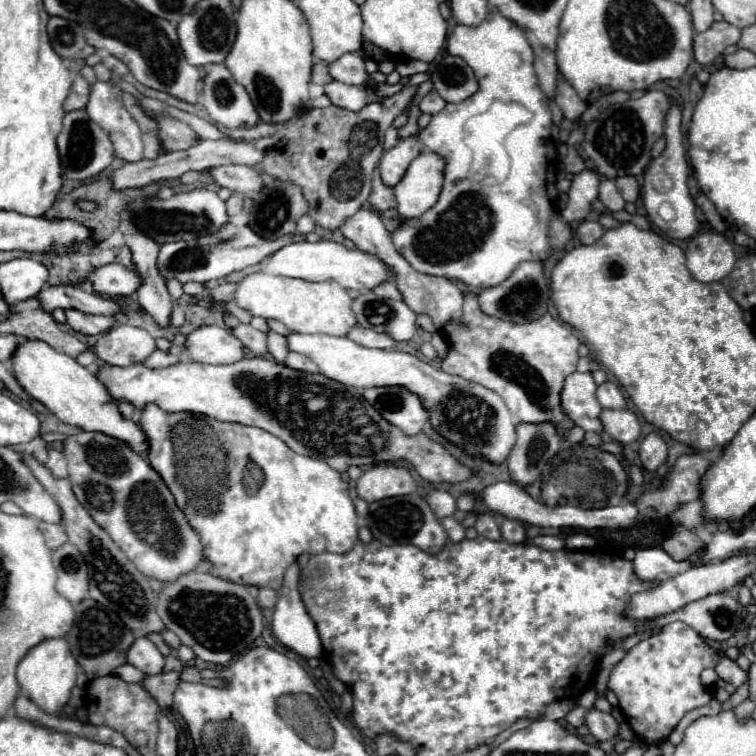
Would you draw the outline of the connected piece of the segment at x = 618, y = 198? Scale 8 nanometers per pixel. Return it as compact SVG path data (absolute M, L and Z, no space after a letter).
M604 179L604 181L600 183L600 195L598 195L598 199L600 199L600 201L604 203L604 207L606 207L608 211L612 211L612 213L624 209L624 199L622 199L622 195L618 193L614 181L610 181L610 179Z

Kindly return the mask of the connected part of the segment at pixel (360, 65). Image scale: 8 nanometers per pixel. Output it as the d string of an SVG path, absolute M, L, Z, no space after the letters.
M346 53L334 63L330 63L330 75L340 83L350 85L368 85L370 81L370 75L364 67L364 59L360 53Z

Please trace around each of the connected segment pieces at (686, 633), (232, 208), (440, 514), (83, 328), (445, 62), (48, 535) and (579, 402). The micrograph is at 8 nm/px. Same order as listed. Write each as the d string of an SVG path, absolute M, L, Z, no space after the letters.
M676 621L662 627L660 633L654 633L642 639L640 643L636 643L624 655L624 659L612 669L608 689L614 691L616 697L620 699L620 709L624 711L626 721L630 723L634 733L640 737L640 741L646 745L654 745L668 739L668 735L674 731L674 727L684 717L684 713L710 703L712 689L700 681L700 673L706 667L716 667L716 661L720 661L720 657L722 655L714 647L710 647L692 627L684 625L682 621Z
M234 193L234 195L226 201L226 205L228 205L228 215L234 217L236 213L242 211L242 207L244 207L244 197L242 197L240 193Z
M434 489L432 493L428 493L426 499L428 499L428 505L430 505L430 509L434 511L434 515L438 519L452 517L454 511L456 511L456 499L450 493L446 493L446 491Z
M68 309L66 311L66 323L78 331L78 333L84 333L84 335L98 335L98 333L104 333L106 329L110 329L116 319L114 317L104 317L104 315L88 315L88 313L82 313L82 311L76 311L76 309Z
M446 55L440 59L430 73L430 81L434 91L440 93L440 97L448 103L460 103L478 91L474 71L460 57Z
M40 523L40 531L44 533L44 539L46 539L46 545L50 549L56 549L60 545L64 545L68 541L66 533L64 533L64 527L62 525L50 525L50 523Z
M572 373L566 377L562 393L560 393L560 405L564 415L584 431L602 433L600 425L600 403L596 401L596 383L592 379L592 373Z

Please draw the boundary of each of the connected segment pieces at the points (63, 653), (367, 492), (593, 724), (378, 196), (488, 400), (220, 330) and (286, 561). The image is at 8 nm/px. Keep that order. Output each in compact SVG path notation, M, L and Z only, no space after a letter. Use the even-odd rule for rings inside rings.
M46 639L40 645L36 645L34 649L30 649L28 655L20 661L16 677L18 677L22 693L30 701L34 701L42 711L56 715L62 711L62 707L70 699L70 691L76 685L78 671L80 671L80 667L70 653L68 641L66 639Z
M376 465L362 473L356 481L358 497L372 503L388 497L414 493L416 483L408 469L396 465Z
M592 709L586 715L586 725L600 743L612 741L618 735L618 721L610 713L602 713L598 709Z
M376 169L374 177L372 177L372 193L370 193L370 207L378 213L384 213L388 209L392 209L396 205L394 201L394 195L392 195L392 187L386 187L380 179L380 173Z
M290 333L286 335L288 341L288 349L302 353L306 357L310 357L318 367L320 373L342 383L348 387L356 387L356 389L366 389L366 387L382 387L382 385L402 385L406 389L410 389L412 393L420 395L420 399L424 401L424 407L430 411L430 423L434 429L438 429L448 441L452 441L454 445L466 447L466 451L470 455L484 455L488 461L492 463L502 463L506 461L512 445L516 443L516 433L514 427L516 423L512 421L512 415L508 411L508 407L504 405L502 397L498 397L494 391L478 385L478 383L470 383L462 377L456 375L448 375L442 369L432 367L430 363L418 359L416 355L404 353L404 351L384 351L384 349L368 349L362 347L358 343L354 343L348 337L330 337L330 335L304 335L304 333Z
M200 327L186 335L182 359L200 363L234 363L244 357L242 343L224 327Z
M152 403L144 407L140 427L148 435L150 465L176 497L188 523L200 533L204 557L214 563L212 575L242 585L280 589L286 567L302 553L346 553L356 543L358 515L348 497L348 483L328 463L294 453L282 439L258 427L242 429L240 423L220 422L194 413L176 413L176 425L170 425L170 415ZM226 475L238 481L228 483L228 491L224 489Z

